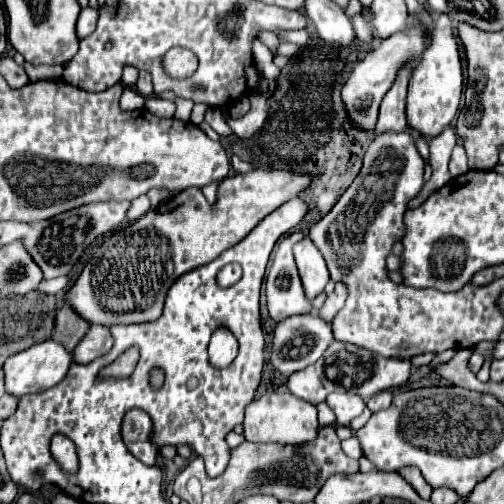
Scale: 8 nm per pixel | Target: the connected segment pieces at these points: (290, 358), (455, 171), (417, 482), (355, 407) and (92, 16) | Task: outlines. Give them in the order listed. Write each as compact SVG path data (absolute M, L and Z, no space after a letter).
M298 314L288 316L282 322L274 326L274 338L272 338L272 350L270 350L270 364L284 376L290 376L298 370L304 370L306 366L314 364L326 346L334 340L332 328L328 322L322 322L316 314Z
M458 142L456 148L452 150L452 158L450 158L450 174L456 178L460 174L468 172L468 164L466 164L466 152L464 146Z
M404 466L404 468L400 468L398 470L398 474L400 476L404 476L412 486L414 486L414 490L418 490L420 492L420 496L422 498L430 498L430 494L432 494L432 486L424 480L424 476L422 476L422 472L416 468L416 466Z
M330 394L330 398L326 402L334 410L336 422L340 426L350 426L350 422L356 416L360 416L362 410L366 408L364 400L358 398L356 394Z
M90 6L84 8L84 10L80 12L78 26L76 26L78 36L80 36L80 38L90 36L90 34L94 32L94 28L96 28L96 22L98 22L98 10L96 10L96 8L90 8Z

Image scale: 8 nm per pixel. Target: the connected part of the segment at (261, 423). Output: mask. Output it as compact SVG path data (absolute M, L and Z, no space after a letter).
M268 392L256 400L252 400L244 410L244 436L250 442L282 442L282 444L302 444L310 442L318 434L316 406L310 402L302 402L292 394L276 394Z

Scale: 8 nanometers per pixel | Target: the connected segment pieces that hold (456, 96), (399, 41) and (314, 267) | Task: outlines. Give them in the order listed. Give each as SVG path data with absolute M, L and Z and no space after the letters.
M446 14L438 16L434 22L432 42L424 50L422 60L414 68L408 86L408 102L406 102L406 120L410 130L418 132L424 138L438 136L456 116L460 98L462 98L462 62L458 54L458 38L454 34L454 26Z
M412 20L410 30L404 30L402 34L394 34L394 38L382 40L372 52L366 54L366 58L362 62L358 62L354 66L352 74L346 78L346 82L342 84L342 90L340 90L348 120L352 122L354 128L366 132L368 136L374 134L380 102L382 102L386 90L390 90L390 86L394 82L394 74L398 72L398 66L402 66L402 62L410 62L410 58L416 60L422 54L424 44L426 44L424 28L416 20Z
M302 238L294 246L294 258L296 258L298 272L300 272L300 278L304 284L304 292L308 298L314 298L316 294L320 294L324 290L324 286L330 280L326 262L324 262L322 254L318 252L318 248L310 242L310 238Z

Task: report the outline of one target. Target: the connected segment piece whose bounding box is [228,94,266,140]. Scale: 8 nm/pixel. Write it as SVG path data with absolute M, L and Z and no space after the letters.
M256 94L250 98L252 102L252 108L246 116L234 120L234 118L228 118L228 126L234 130L234 134L240 138L240 140L248 140L252 138L264 124L266 120L266 98L262 94Z

